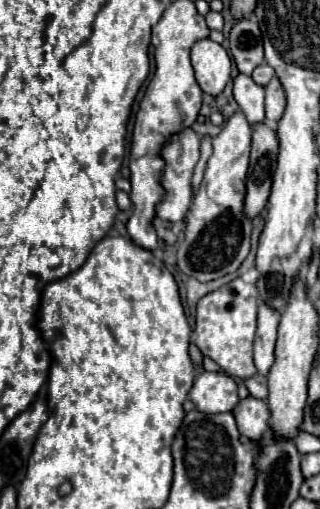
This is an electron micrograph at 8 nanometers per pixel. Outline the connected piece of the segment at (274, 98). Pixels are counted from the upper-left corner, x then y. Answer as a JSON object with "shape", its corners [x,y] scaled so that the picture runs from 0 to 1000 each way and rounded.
{"shape":[[[856,149],[831,169],[831,244],[844,251],[856,251],[863,240],[881,232],[888,212],[894,212],[894,189],[888,189],[881,165]]]}

